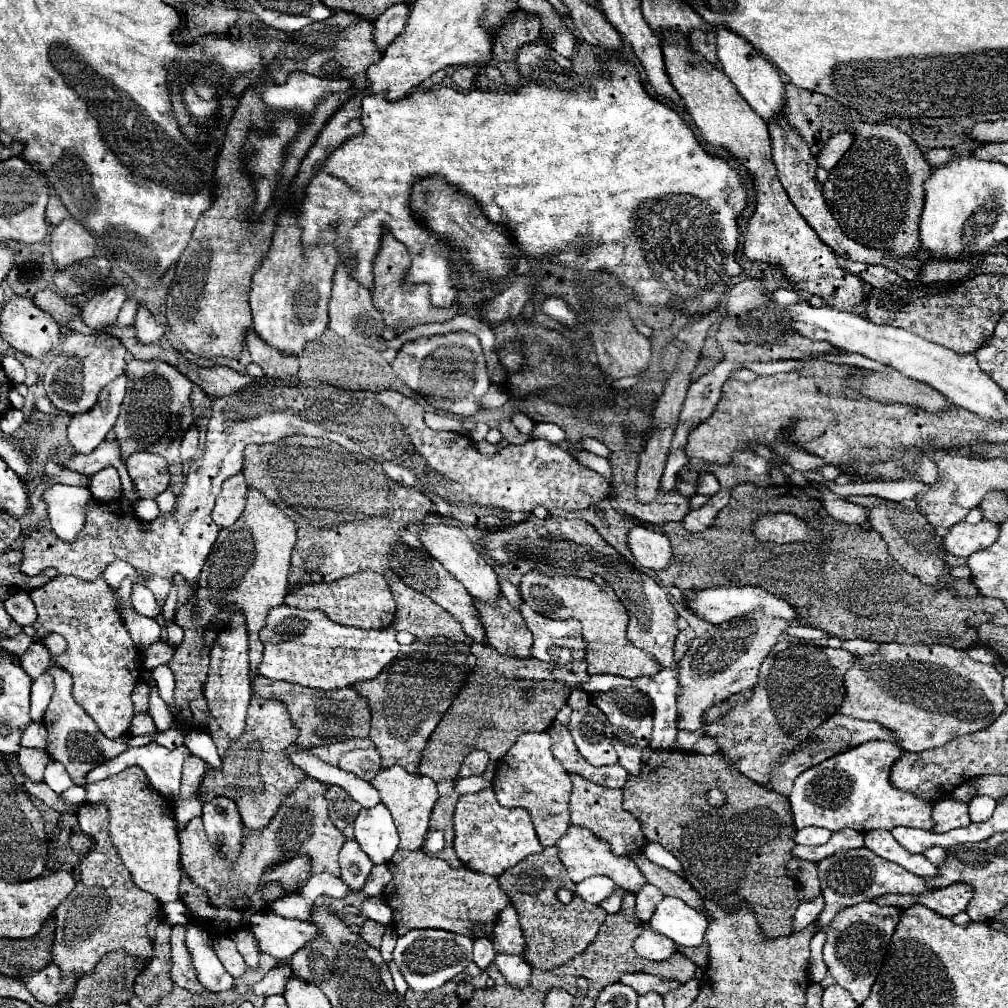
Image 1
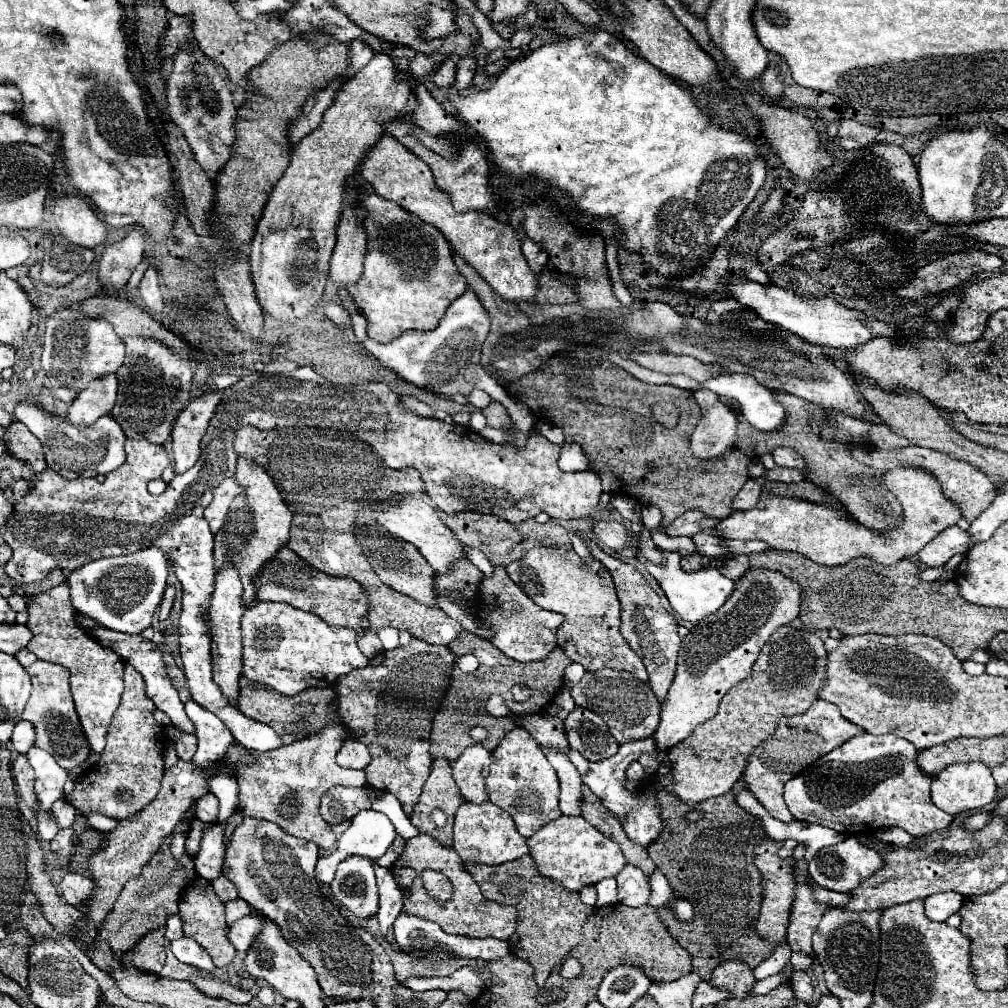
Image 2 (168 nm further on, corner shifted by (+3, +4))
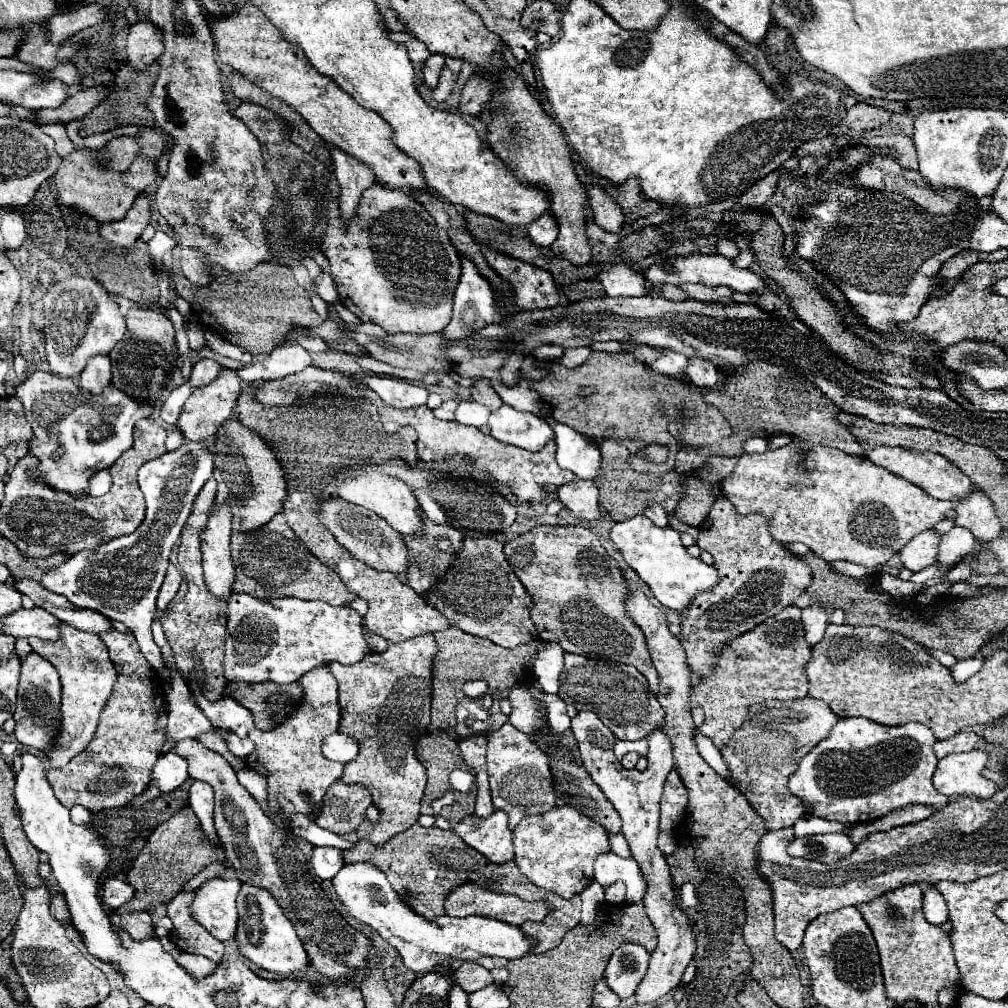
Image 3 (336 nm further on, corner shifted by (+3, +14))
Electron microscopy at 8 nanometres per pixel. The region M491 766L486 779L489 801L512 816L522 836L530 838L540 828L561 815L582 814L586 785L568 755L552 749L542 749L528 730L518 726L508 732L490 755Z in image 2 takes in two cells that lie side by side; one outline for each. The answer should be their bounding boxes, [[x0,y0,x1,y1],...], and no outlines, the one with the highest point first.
[[486,726,561,838],[543,748,586,816]]

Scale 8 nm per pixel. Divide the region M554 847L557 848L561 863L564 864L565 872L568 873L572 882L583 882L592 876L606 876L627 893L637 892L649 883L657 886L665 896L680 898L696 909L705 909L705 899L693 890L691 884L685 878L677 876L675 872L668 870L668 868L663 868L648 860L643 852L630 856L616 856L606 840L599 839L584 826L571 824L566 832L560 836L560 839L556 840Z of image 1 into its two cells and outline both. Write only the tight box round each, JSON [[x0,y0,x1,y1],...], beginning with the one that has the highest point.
[[554,824,647,893],[629,852,705,909]]

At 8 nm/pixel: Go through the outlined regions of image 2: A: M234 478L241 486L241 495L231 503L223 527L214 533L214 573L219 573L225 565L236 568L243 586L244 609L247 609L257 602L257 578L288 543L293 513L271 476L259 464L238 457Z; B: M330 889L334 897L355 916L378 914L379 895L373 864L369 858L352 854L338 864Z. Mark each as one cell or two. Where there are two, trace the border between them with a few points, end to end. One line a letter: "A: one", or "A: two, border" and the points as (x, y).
A: one
B: one

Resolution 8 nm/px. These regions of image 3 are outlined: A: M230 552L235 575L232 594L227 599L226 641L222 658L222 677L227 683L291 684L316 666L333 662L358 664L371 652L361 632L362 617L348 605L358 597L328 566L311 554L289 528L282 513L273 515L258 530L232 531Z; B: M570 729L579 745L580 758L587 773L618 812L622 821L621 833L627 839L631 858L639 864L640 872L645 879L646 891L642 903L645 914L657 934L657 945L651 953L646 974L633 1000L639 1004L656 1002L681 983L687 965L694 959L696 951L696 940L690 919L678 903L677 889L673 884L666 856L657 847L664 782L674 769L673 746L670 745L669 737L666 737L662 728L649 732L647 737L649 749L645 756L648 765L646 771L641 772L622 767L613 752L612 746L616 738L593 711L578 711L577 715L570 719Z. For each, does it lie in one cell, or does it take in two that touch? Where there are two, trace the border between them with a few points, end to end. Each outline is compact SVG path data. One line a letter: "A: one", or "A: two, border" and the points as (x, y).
A: two, border (232, 593), (249, 593), (265, 598), (293, 596), (347, 605)
B: one

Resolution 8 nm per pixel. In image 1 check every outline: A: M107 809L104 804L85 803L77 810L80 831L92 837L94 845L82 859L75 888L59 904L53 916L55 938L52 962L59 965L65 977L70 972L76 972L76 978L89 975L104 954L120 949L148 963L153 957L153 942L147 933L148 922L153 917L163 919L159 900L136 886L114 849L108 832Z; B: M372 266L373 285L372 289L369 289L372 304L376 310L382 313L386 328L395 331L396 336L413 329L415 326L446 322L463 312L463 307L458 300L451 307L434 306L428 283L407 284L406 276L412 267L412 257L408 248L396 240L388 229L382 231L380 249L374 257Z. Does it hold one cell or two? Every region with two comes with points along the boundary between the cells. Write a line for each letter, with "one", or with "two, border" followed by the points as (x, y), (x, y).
A: one
B: one

